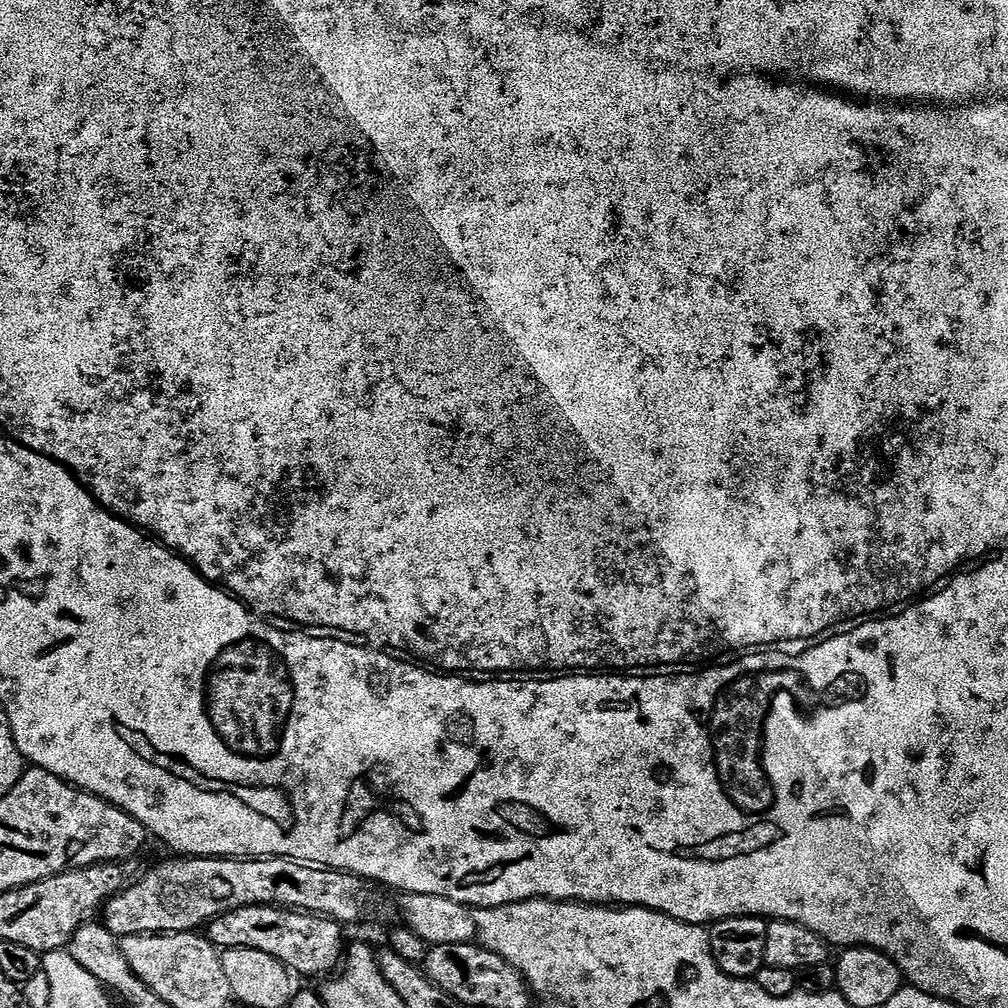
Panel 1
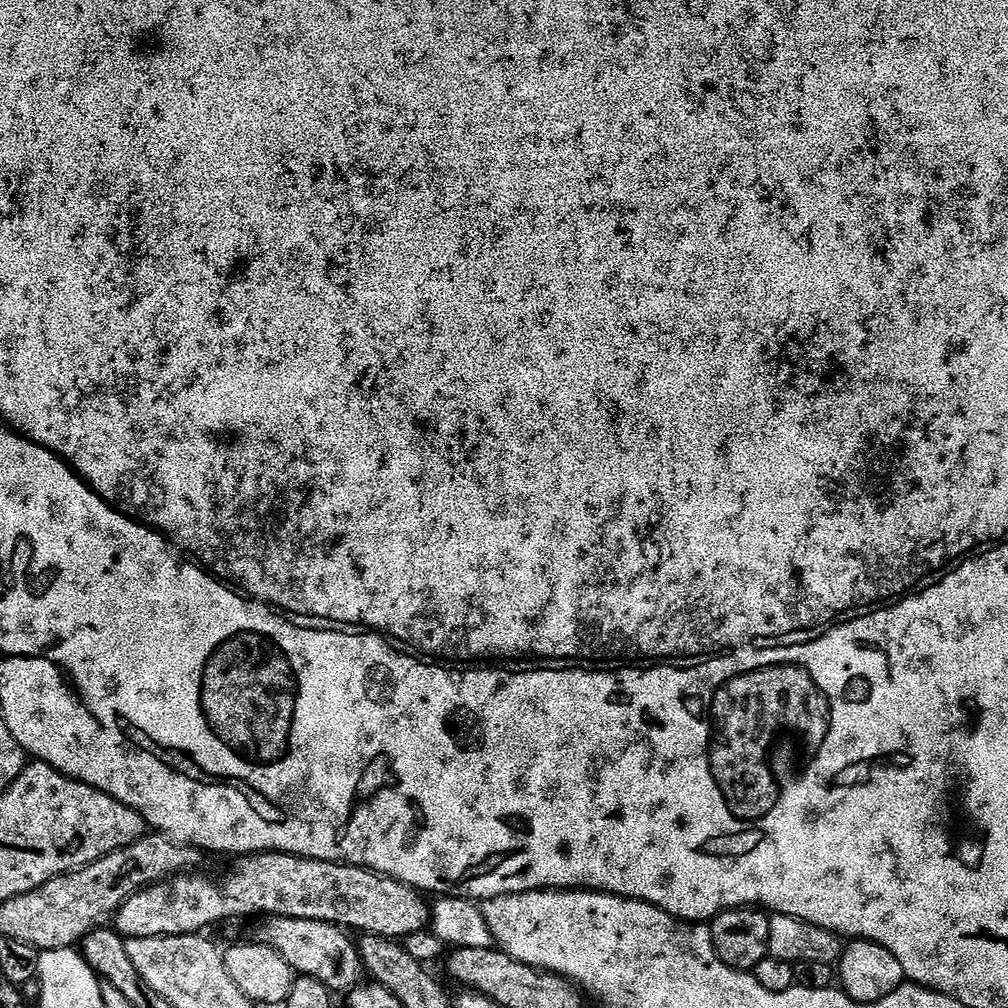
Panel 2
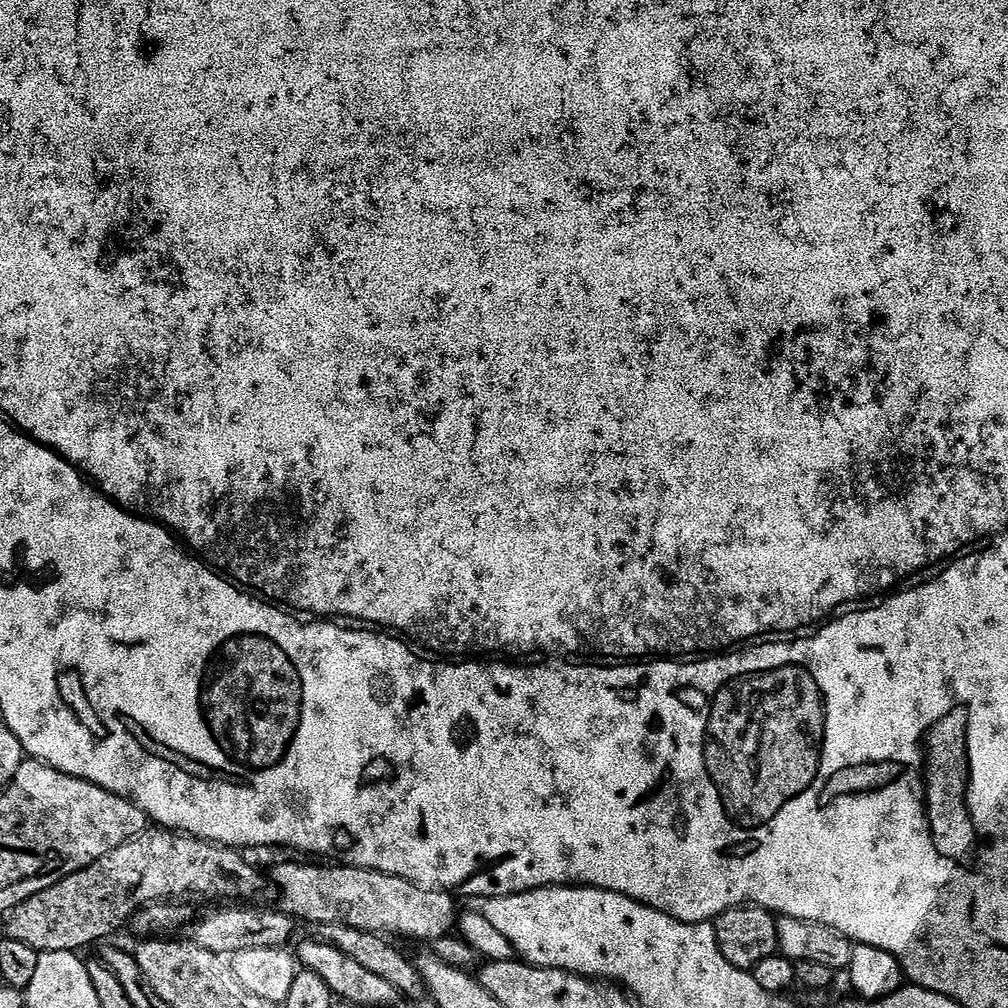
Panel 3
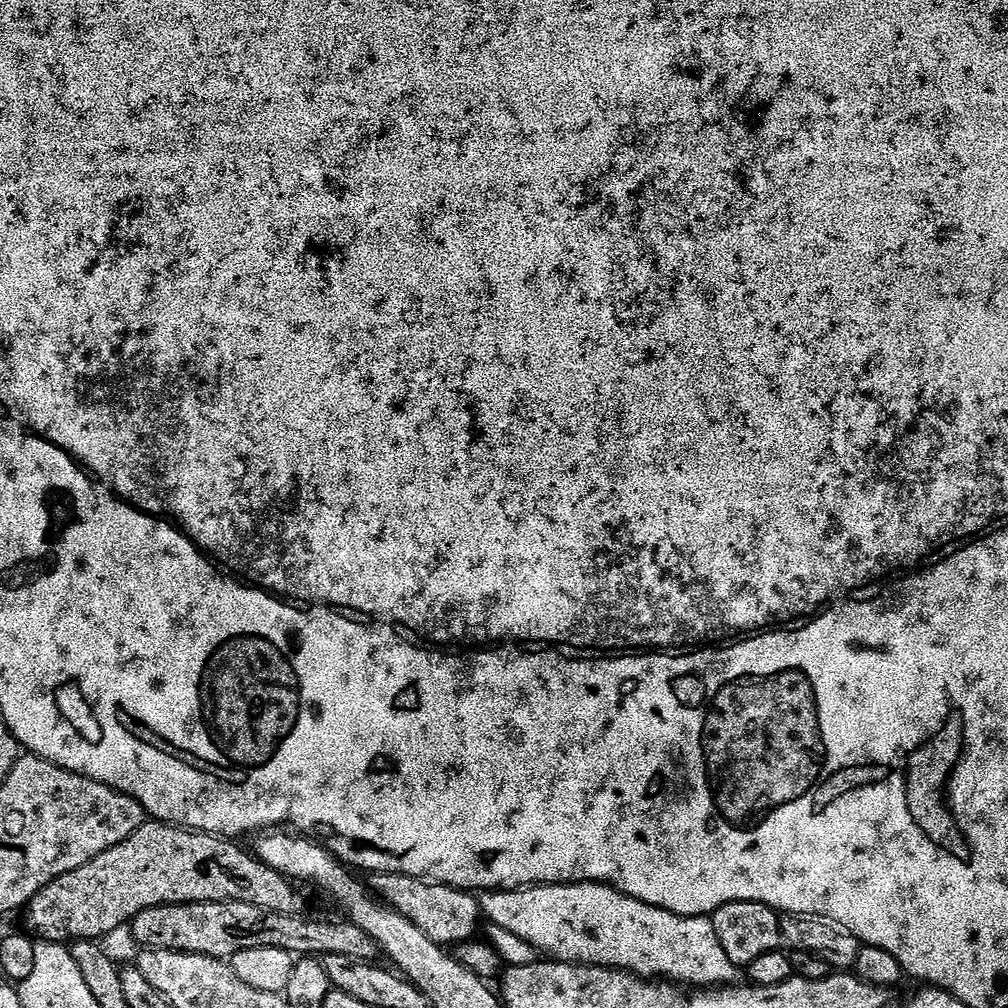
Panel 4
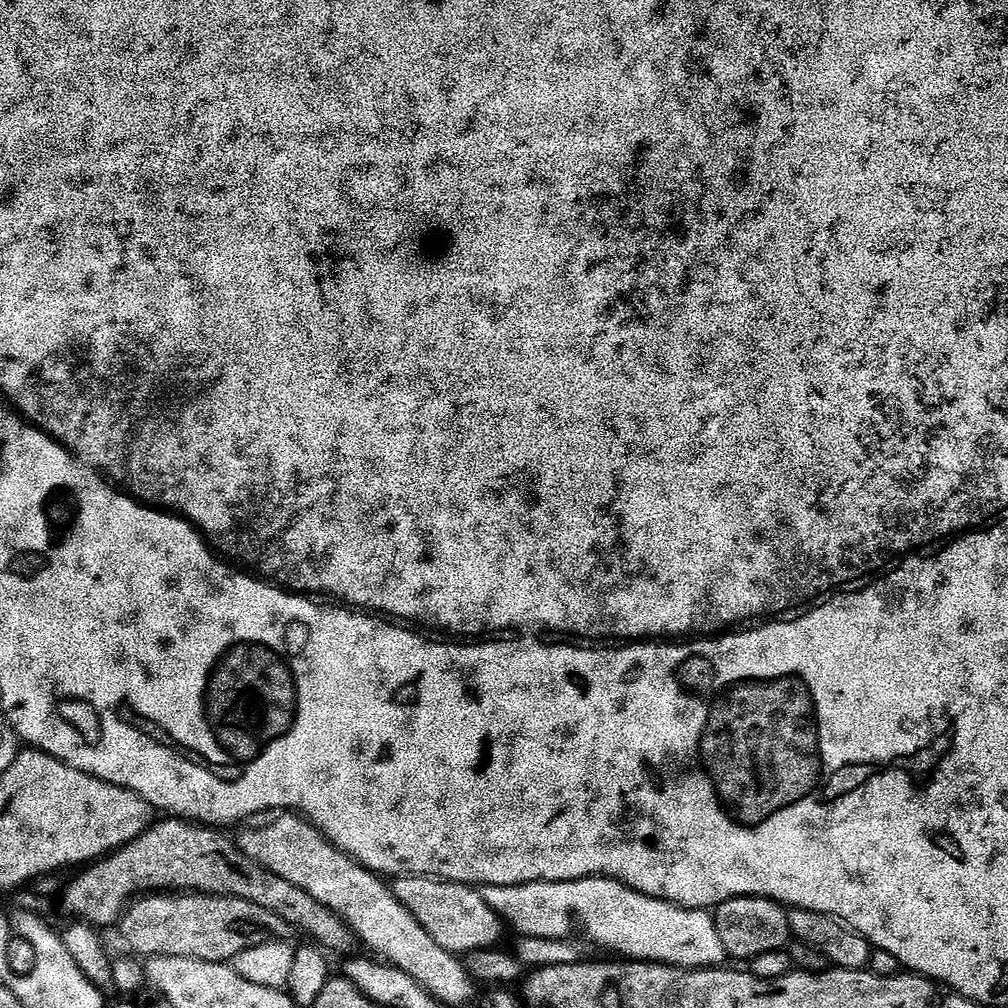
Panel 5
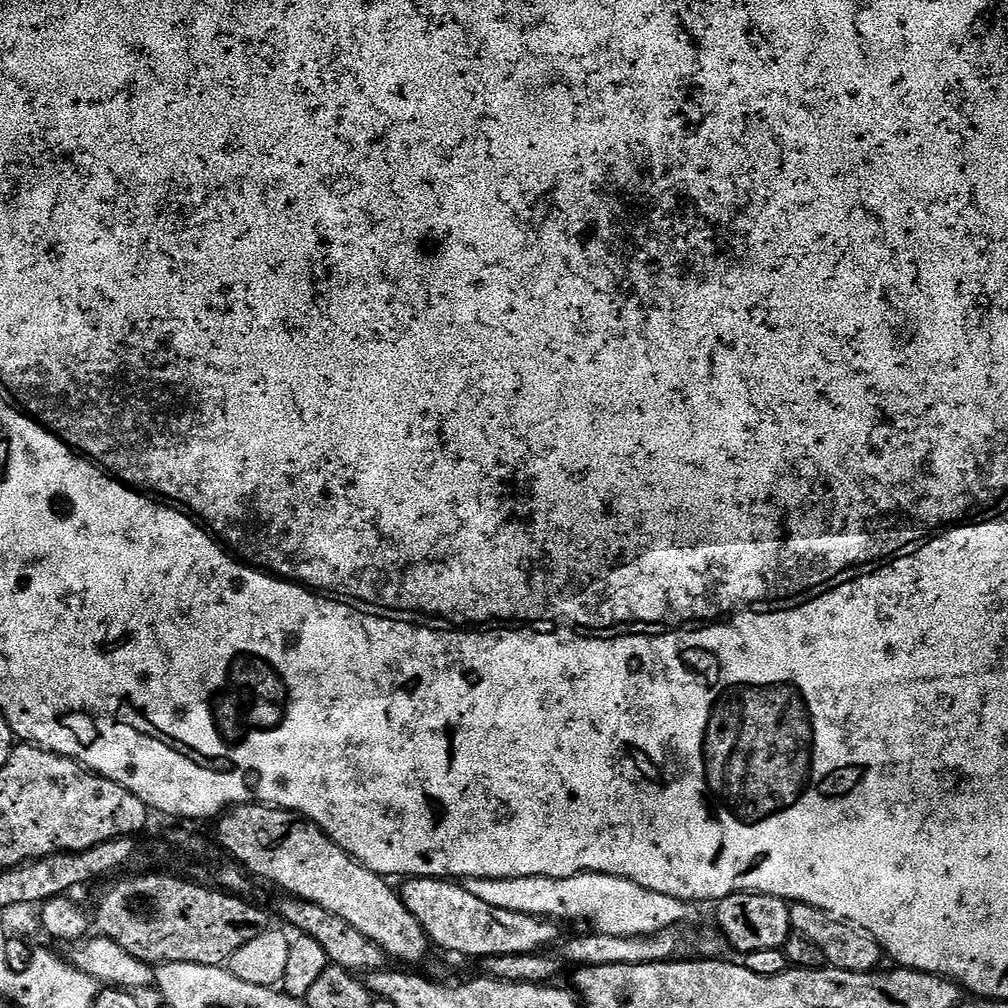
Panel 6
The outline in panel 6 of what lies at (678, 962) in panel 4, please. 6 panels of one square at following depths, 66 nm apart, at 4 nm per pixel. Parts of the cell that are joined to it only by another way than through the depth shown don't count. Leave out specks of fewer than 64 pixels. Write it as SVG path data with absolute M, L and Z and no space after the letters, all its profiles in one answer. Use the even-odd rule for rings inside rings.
M585 874L555 880L531 876L530 878L510 878L509 880L466 880L464 888L474 898L482 898L495 908L514 910L518 914L528 914L547 918L553 922L581 920L589 924L593 933L601 932L610 936L654 936L667 928L684 926L692 916L691 903L670 898L666 894L647 892L642 886L617 876Z

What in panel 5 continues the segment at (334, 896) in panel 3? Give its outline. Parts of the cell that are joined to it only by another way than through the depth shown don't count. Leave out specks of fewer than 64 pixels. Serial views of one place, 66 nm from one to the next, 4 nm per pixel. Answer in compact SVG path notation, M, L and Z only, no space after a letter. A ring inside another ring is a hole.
M402 876L395 881L394 891L398 902L418 918L418 926L442 946L442 950L453 954L467 954L483 948L495 948L501 943L500 935L506 925L500 915L480 897L475 887L455 884L449 880L438 880L431 876Z

